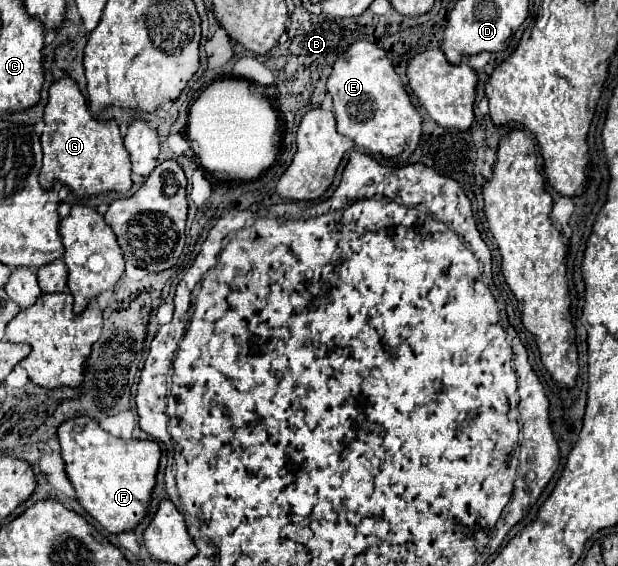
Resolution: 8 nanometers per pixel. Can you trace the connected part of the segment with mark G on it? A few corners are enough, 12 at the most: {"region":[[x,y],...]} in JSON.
{"region":[[69,76],[49,88],[43,190],[131,190],[119,126]]}

